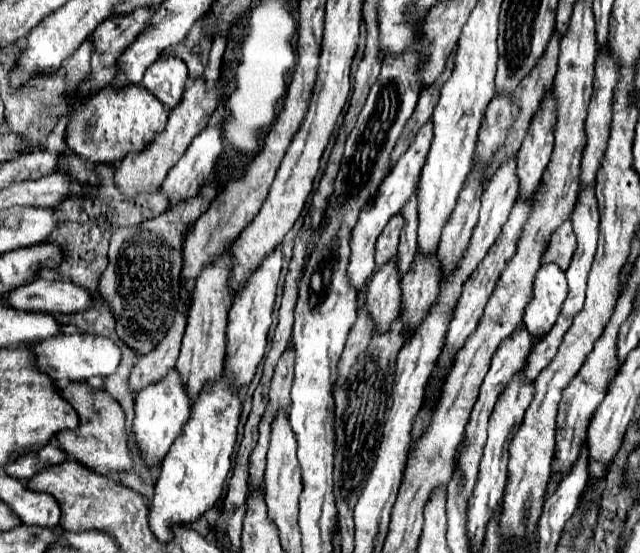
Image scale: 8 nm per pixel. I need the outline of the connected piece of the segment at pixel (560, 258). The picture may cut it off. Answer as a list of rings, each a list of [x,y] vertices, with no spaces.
[[[567,219],[559,229],[555,229],[551,241],[549,241],[549,247],[543,255],[543,265],[547,263],[555,263],[559,265],[563,271],[567,269],[567,265],[571,263],[571,257],[577,249],[577,241],[575,241],[575,233],[571,229],[571,221]]]

